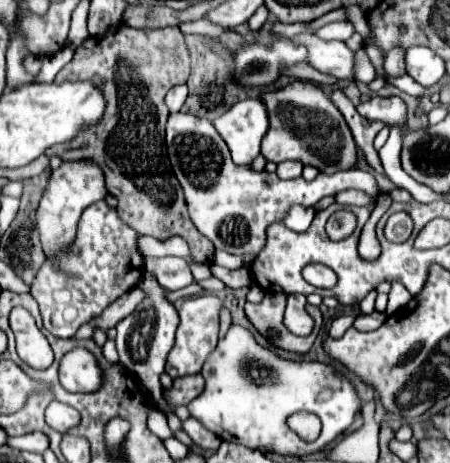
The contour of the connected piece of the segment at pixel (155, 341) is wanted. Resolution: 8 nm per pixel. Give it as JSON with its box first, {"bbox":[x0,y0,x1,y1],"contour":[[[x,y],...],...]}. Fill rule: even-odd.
{"bbox":[115,271,179,409],"contour":[[[145,271],[143,281],[139,281],[137,287],[141,287],[145,291],[145,297],[131,315],[127,315],[125,319],[121,319],[117,323],[117,327],[115,327],[117,329],[117,339],[115,339],[117,341],[117,353],[119,353],[119,361],[147,389],[151,401],[159,409],[165,409],[165,399],[161,395],[159,375],[165,371],[165,357],[175,343],[175,331],[179,325],[179,315],[177,315],[175,305],[165,295],[167,291],[159,285],[159,281],[155,279],[153,273]]]}

